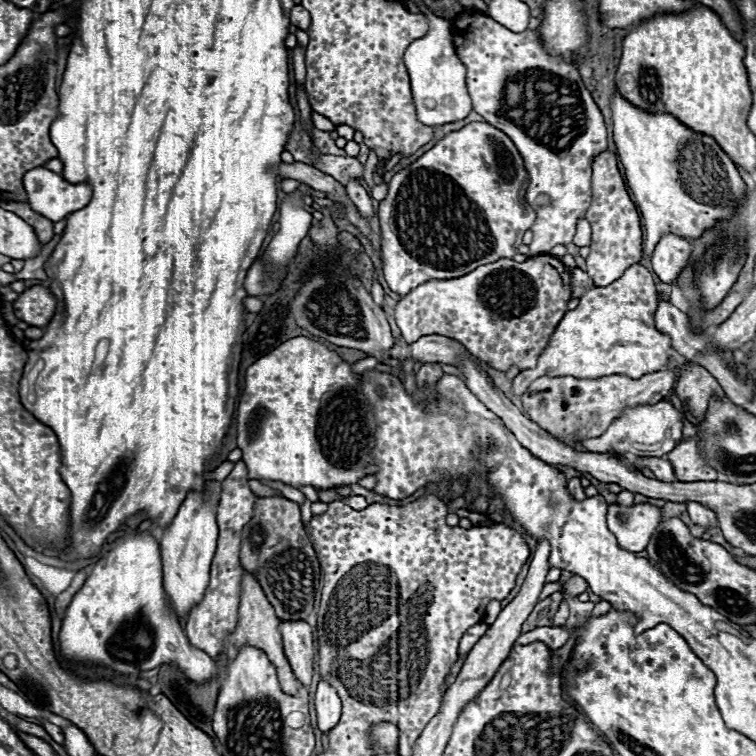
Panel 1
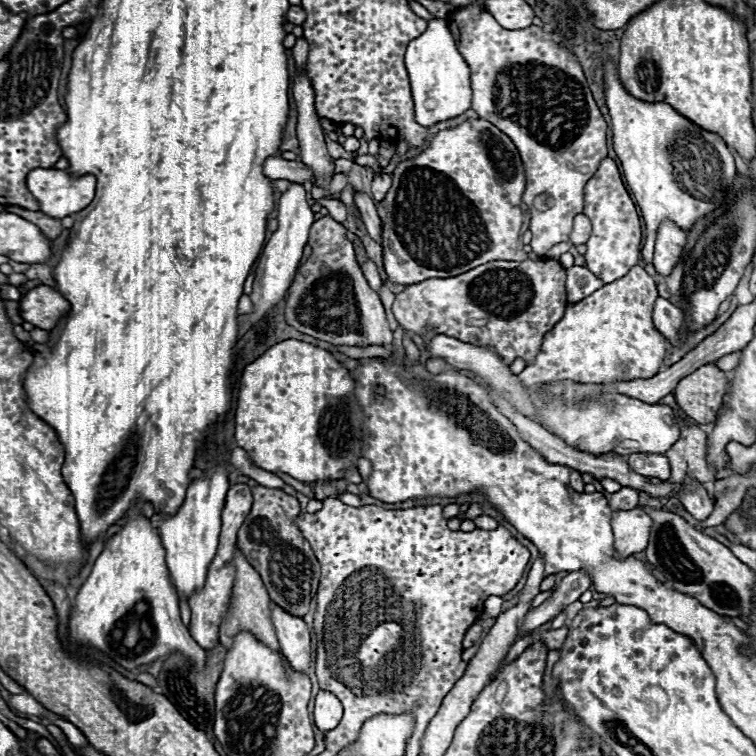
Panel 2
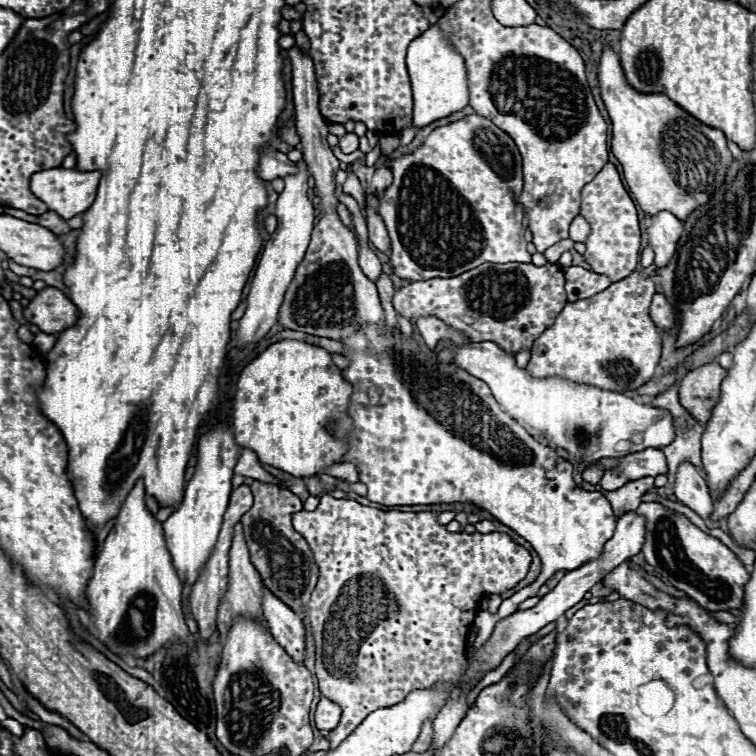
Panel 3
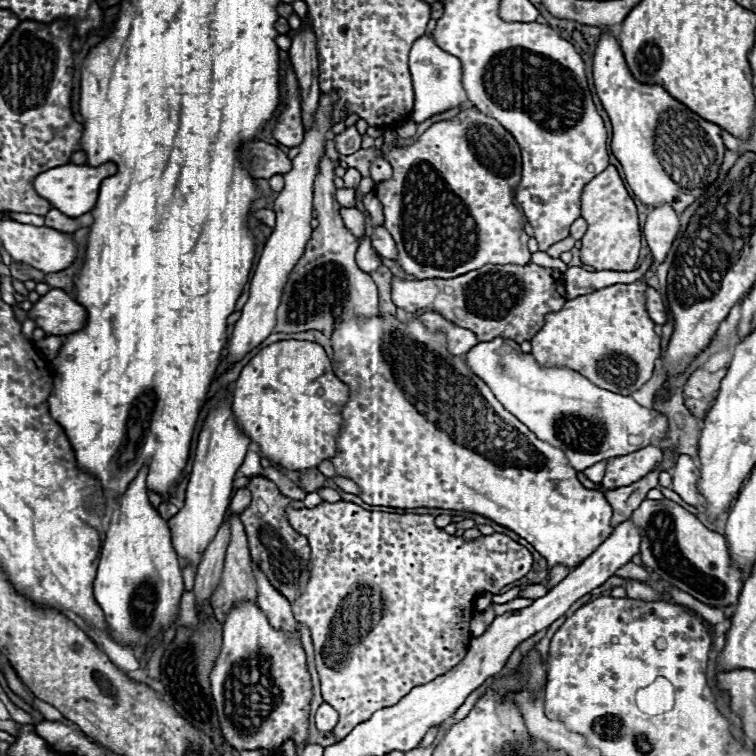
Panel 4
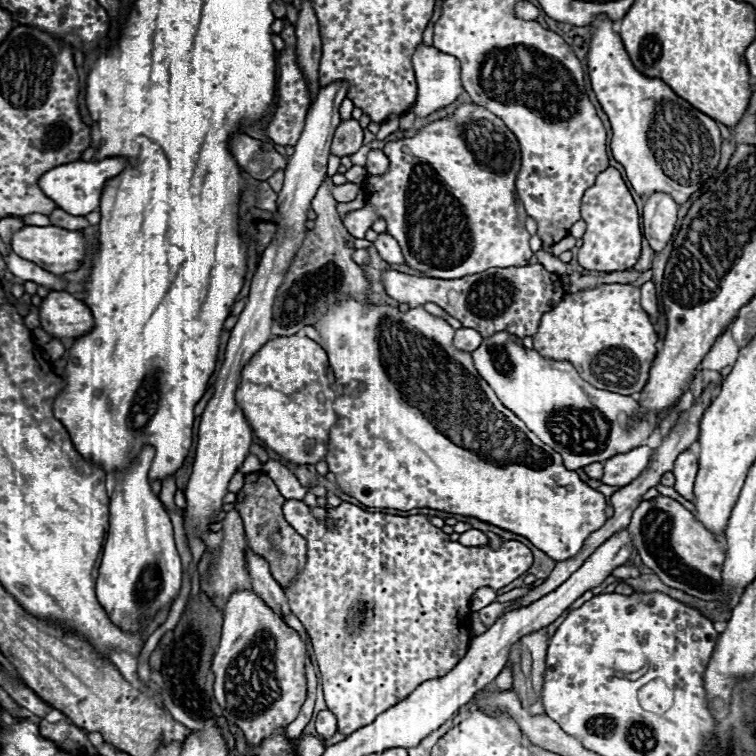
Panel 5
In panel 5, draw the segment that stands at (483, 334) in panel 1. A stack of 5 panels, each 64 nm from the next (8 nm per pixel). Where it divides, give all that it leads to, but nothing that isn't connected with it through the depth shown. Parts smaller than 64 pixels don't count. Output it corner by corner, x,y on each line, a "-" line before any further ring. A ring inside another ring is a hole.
528,264
520,268
488,268
480,274
464,276
458,280
442,278
420,278
410,276
392,268
382,270
382,284
394,300
400,304
408,302
410,308
434,302
442,306
452,318
458,318
462,326
478,330
484,338
496,330
508,330
518,338
534,336
544,312
552,310
560,298
564,298
562,280
558,274
548,272
542,264

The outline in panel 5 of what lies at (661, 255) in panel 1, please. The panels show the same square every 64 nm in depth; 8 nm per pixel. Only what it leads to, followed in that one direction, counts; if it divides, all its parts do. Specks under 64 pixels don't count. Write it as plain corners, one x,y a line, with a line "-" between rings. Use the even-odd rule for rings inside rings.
654,192
644,200
642,226
644,226
644,236
648,238
654,252
660,252
670,240
670,236
674,234
676,212
678,212
678,204
670,194

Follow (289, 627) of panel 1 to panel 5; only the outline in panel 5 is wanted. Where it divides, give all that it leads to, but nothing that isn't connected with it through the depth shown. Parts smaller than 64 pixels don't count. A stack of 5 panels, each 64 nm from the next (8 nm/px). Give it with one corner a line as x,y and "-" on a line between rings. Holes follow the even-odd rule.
246,548
246,566
248,566
250,582
252,582
252,588
256,590
256,594
260,594
260,598
264,598
264,602
268,602
268,606
272,606
272,610
276,610
276,614
280,614
280,616
290,614
284,590
272,578
268,562
262,556
258,556
256,552
252,552
250,548

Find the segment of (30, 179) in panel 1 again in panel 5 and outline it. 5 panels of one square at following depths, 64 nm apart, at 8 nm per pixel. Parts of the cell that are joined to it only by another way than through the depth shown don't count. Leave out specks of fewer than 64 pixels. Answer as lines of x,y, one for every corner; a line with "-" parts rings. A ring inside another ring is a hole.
102,158
102,160
78,160
78,162
70,162
64,166
58,166
56,170
50,170
48,174
44,174
40,178
40,188
44,190
44,194
48,194
48,198
52,198
62,210
68,210
68,214
76,214
76,216
88,216
90,212
98,210
100,206
100,198
104,192
104,184
112,178
116,178
124,168
128,166
126,158

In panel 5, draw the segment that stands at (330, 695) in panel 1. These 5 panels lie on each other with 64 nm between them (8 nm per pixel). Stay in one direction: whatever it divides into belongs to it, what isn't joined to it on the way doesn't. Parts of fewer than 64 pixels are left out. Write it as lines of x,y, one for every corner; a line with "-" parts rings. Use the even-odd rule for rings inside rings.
322,710
316,718
316,730
320,734
320,740
324,740
324,742
330,740
336,734
336,728
338,728
336,716
330,710

